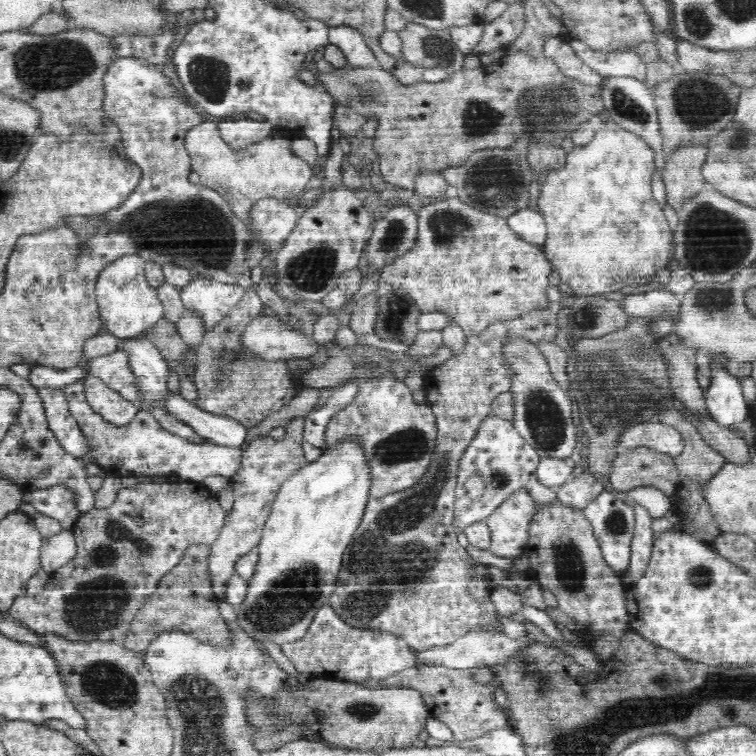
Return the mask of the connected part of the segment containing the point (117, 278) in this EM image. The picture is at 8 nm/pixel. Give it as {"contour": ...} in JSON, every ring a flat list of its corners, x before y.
{"contour":[[126,254,101,270,94,295,105,332,124,339,144,336,146,331,163,318,162,301,155,288,149,286,145,268,146,261,139,255]]}

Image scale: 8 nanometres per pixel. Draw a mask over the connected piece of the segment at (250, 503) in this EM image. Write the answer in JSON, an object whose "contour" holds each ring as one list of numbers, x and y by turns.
{"contour":[[297,416,285,424,285,435,282,440,276,440,268,435,256,437,242,452,241,466,230,479,230,485,233,488,234,503,232,510,226,513,220,536,209,546,210,554,208,557,208,570,210,571,210,585,212,591,219,601,224,601,226,592,226,582,236,575,235,564,240,556,248,554,252,549,256,549,260,539,262,539,263,529,267,518,271,513,271,506,276,498,280,486,284,480,296,473,303,466,309,464,304,451,302,451,302,442,304,442,303,430,305,418]]}

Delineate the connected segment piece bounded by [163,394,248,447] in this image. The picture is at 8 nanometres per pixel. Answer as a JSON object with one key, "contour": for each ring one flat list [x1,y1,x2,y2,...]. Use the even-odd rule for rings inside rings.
{"contour":[[182,396,168,397,163,403,168,413,174,413,205,440,220,446,240,447,246,442,247,428,230,417,215,415,202,410,195,403,188,402]]}

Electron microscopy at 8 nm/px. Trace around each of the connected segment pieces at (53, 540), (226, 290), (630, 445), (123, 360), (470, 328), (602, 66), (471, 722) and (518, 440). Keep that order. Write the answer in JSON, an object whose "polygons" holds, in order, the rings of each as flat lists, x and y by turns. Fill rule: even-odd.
{"polygons":[[[62,529,56,536,50,536,41,548,41,568,49,575,61,566,66,566,77,553,77,544,71,530]],[[204,276,193,278,181,292,186,310,199,312,205,322,205,330,212,330,245,296,245,289,236,284,223,284]],[[650,420,632,426,628,428,627,432,620,434,616,454,641,446,657,450,674,458,683,451,684,440,676,427,661,423,658,420]],[[115,350,109,355,93,358,88,362,88,372,102,379,111,390,118,392,129,402,133,402,141,411,140,393,138,393,135,378,129,368,126,351]],[[451,193,445,198,442,198,439,202,434,202,433,204,420,208,417,212,417,219,417,237,415,238,412,250,408,250,404,256,393,259,388,266,382,268,382,274,379,276,378,281,385,286,387,286,387,284,390,285,391,290,402,290,406,292,414,299,414,303,418,305,422,314,428,312,442,312,448,314,451,317,451,321,457,326,460,326,463,332,466,333,466,336,469,337,473,334,480,333,482,330,486,330,486,328,492,324,514,320,514,318,519,318,522,314,548,308,550,301,548,301,546,296,547,289,549,288,548,276,553,270,552,264,546,259,541,245,526,242,508,226,505,218,490,214,487,211,478,210,473,206,468,206,468,203,464,203,458,196]],[[580,39,571,40,571,48,585,65,592,68,602,78,608,77,632,77,646,82,647,63,636,52,602,53,594,51]],[[420,663,391,674,382,681,365,681,365,684,369,687,412,687,414,690,419,690,430,714,447,723,457,744,466,740,476,740,498,728,511,728,508,712,504,712,495,703,495,689,476,682,472,677,472,669]],[[492,414,488,415,478,427,476,436,470,441,468,448,459,460,457,472,456,502,453,514,453,528,456,533,463,532,466,526,488,518,505,498,516,489,528,489,536,506,551,505,556,501,556,489,542,484,536,478,536,469,540,455,520,436,512,421,504,420],[472,476,482,476,485,480,482,494,476,499,468,498,468,490,464,484]]]}

